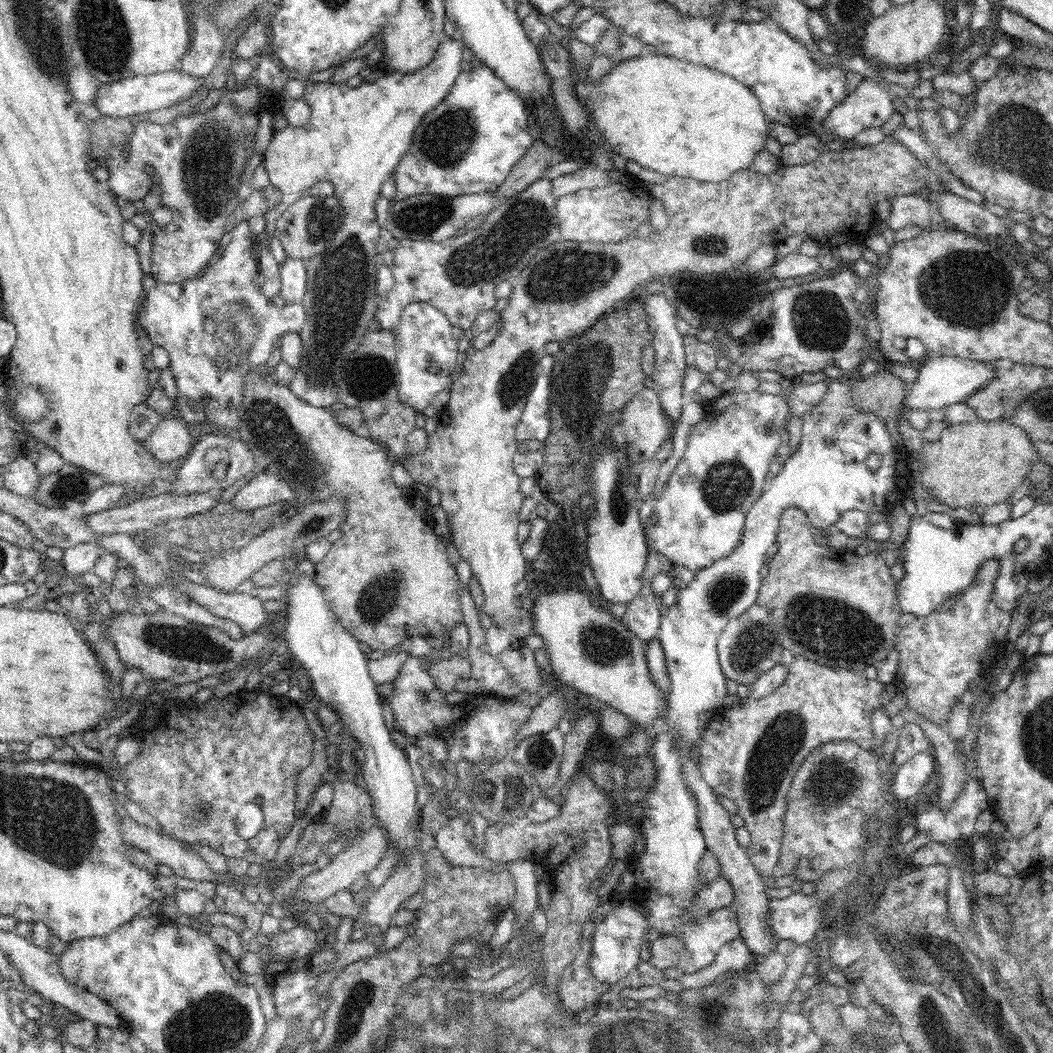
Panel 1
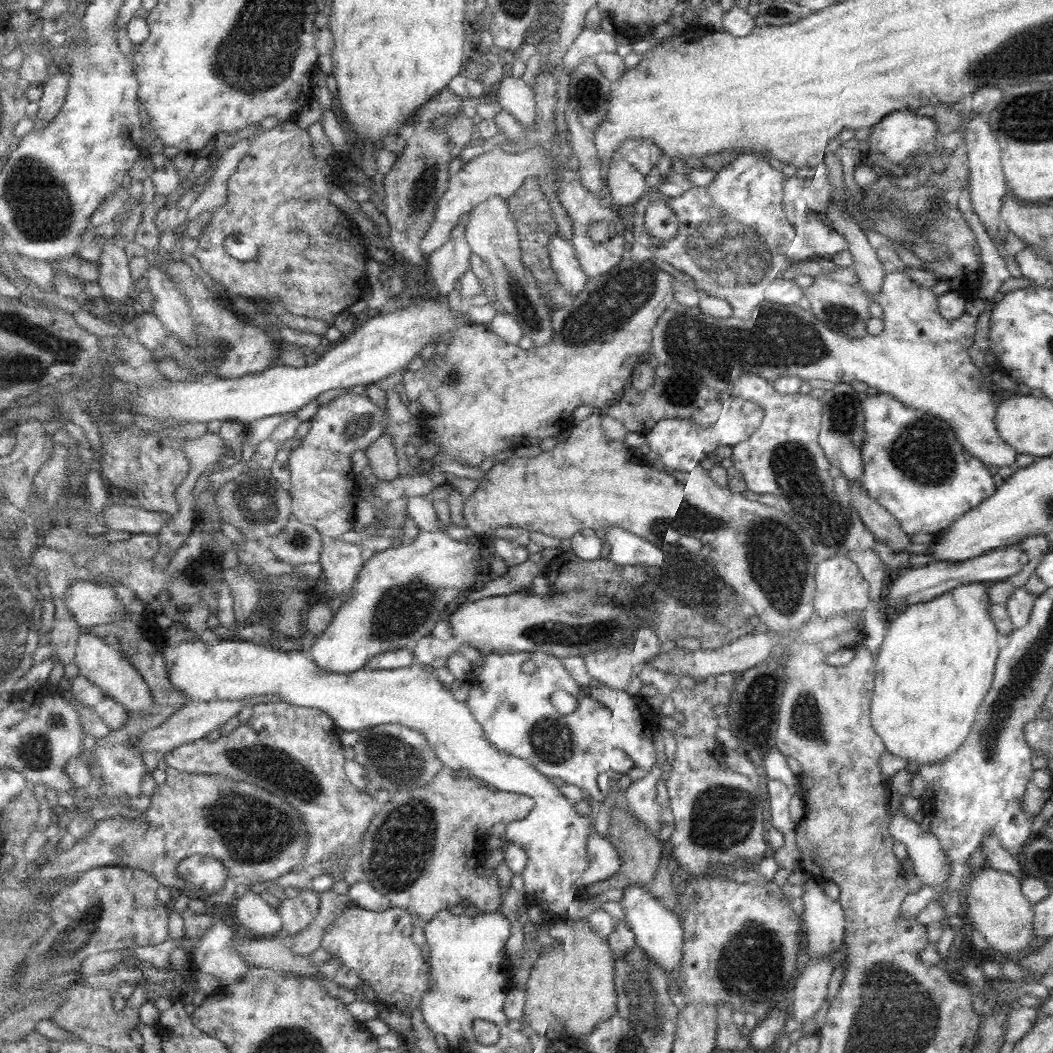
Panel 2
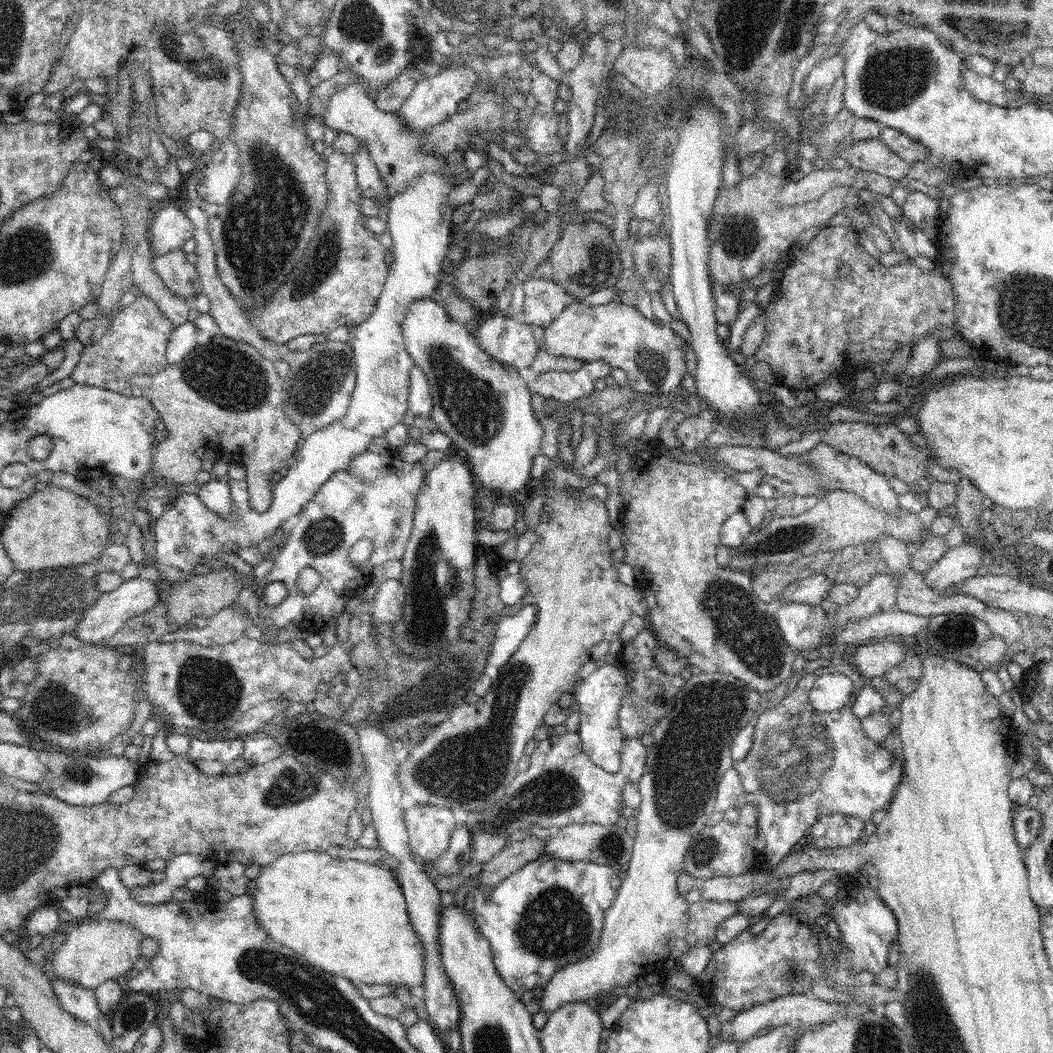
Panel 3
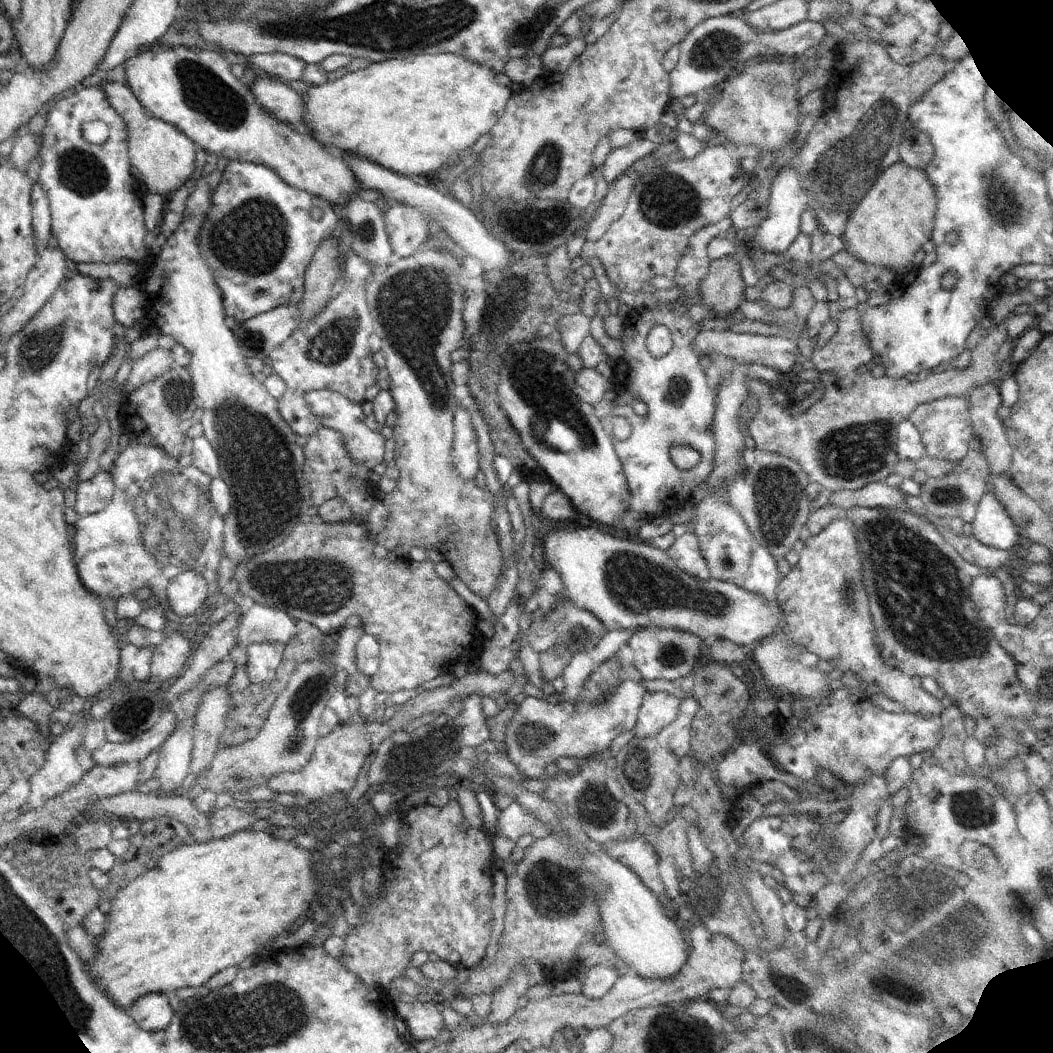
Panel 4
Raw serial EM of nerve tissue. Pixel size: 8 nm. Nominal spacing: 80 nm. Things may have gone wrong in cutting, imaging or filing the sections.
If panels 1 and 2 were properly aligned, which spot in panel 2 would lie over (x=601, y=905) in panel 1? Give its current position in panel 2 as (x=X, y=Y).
(x=141, y=596)

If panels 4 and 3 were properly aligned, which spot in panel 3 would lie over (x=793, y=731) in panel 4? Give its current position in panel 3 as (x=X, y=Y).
(x=452, y=199)

